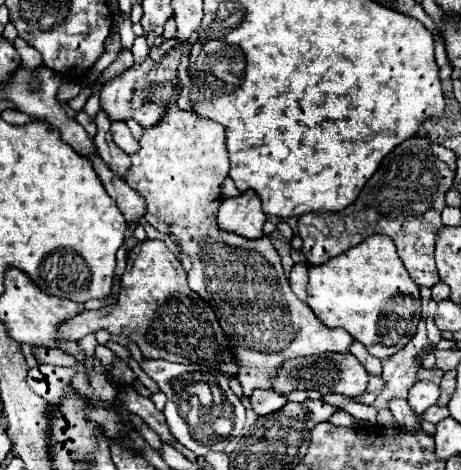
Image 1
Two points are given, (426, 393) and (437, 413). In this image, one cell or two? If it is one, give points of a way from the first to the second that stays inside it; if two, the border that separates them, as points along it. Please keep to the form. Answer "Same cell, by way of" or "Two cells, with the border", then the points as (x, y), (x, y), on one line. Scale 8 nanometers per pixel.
Two cells, with the border (419, 417), (426, 410), (428, 410), (430, 406), (437, 405)

